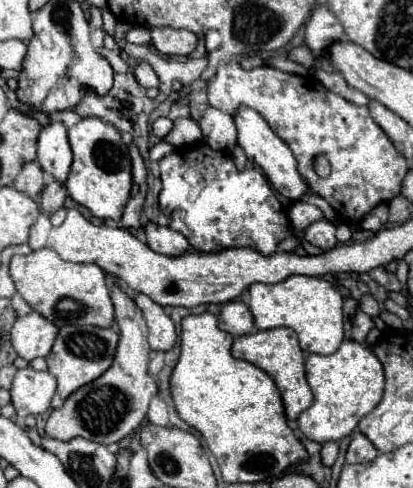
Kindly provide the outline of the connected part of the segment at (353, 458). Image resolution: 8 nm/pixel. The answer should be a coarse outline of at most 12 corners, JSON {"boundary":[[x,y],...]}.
{"boundary":[[356,431],[346,453],[346,463],[370,463],[378,449]]}

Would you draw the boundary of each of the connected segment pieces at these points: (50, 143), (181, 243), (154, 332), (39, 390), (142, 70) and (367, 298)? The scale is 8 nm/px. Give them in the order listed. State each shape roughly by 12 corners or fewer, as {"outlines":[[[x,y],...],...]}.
{"outlines":[[[60,121],[38,137],[38,163],[44,173],[64,183],[72,151]],[[152,221],[146,243],[162,255],[180,255],[190,247],[182,233]],[[148,295],[136,305],[148,323],[150,347],[170,351],[178,337],[170,315]],[[18,369],[10,389],[18,417],[50,409],[56,379]],[[146,61],[134,67],[134,77],[144,89],[158,87],[158,77]],[[362,295],[358,305],[366,315],[380,313],[380,305],[372,295]]]}

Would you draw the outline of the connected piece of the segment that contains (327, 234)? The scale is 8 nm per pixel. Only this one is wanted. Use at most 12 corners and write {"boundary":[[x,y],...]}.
{"boundary":[[316,221],[304,239],[322,251],[336,247],[336,225]]}

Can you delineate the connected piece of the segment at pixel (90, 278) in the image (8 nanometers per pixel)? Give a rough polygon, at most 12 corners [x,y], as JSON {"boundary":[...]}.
{"boundary":[[14,255],[24,301],[56,327],[110,327],[104,271]]}

